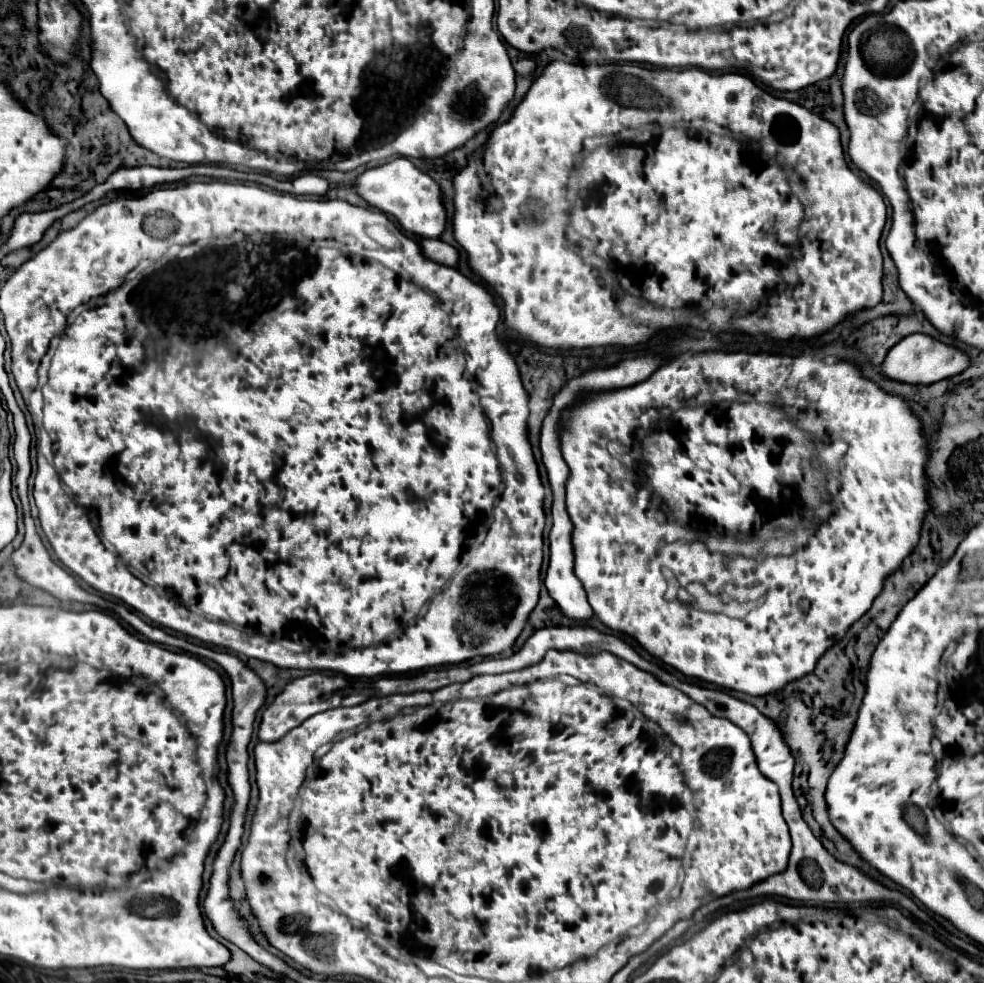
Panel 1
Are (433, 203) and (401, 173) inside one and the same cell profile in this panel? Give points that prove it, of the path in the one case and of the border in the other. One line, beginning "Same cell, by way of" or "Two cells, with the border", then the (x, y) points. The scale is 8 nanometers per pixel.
Same cell, by way of (419, 210)

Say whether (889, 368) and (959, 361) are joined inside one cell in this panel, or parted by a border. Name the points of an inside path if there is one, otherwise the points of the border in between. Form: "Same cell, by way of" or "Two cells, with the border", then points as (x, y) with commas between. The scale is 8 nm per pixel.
Same cell, by way of (924, 366)

